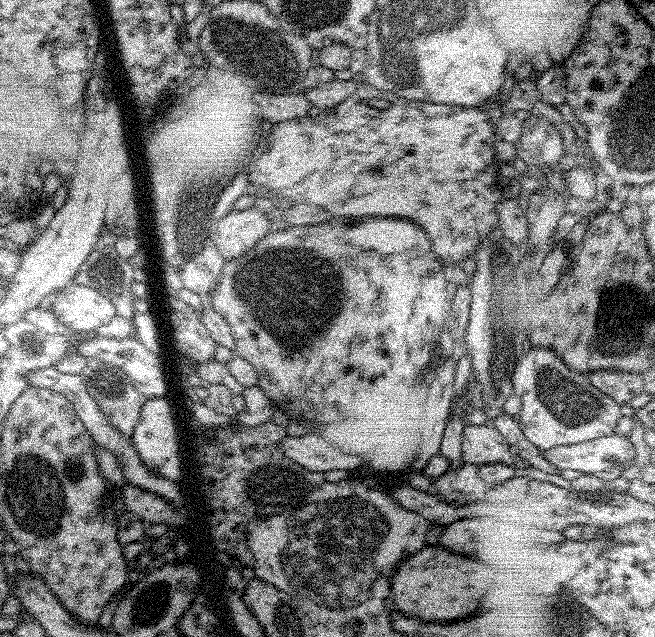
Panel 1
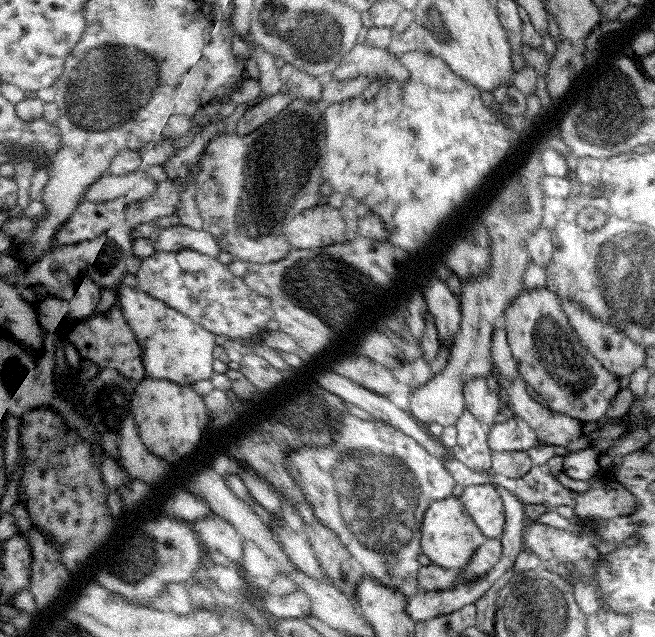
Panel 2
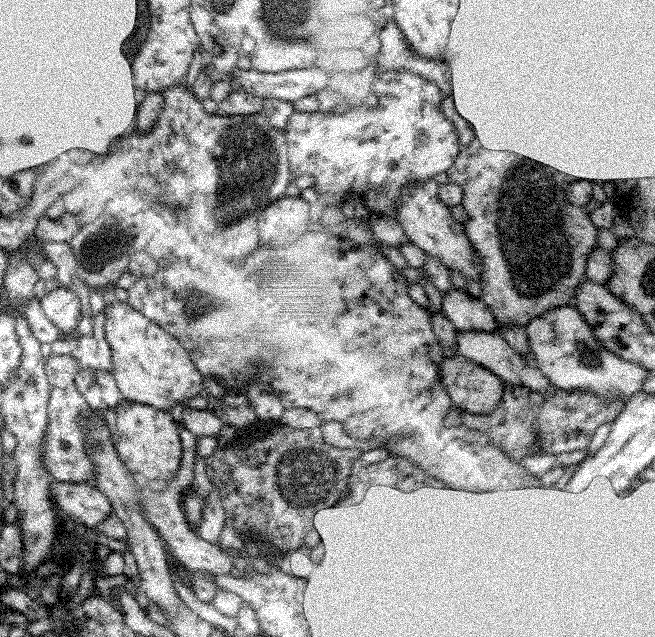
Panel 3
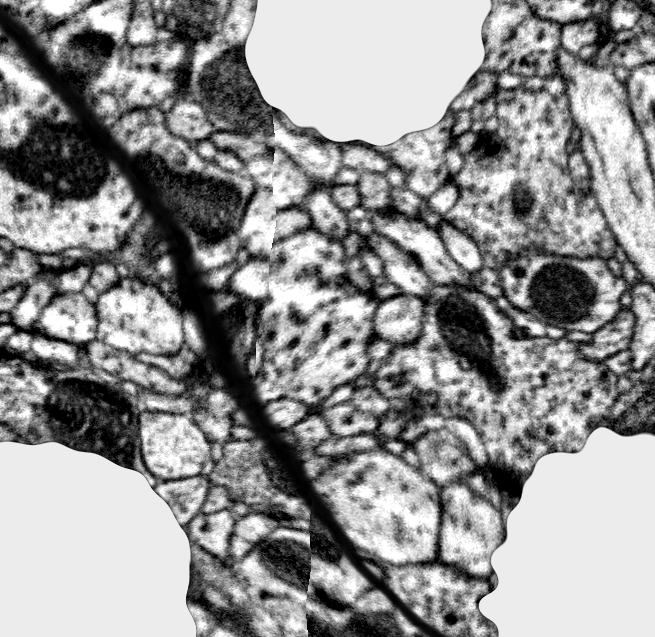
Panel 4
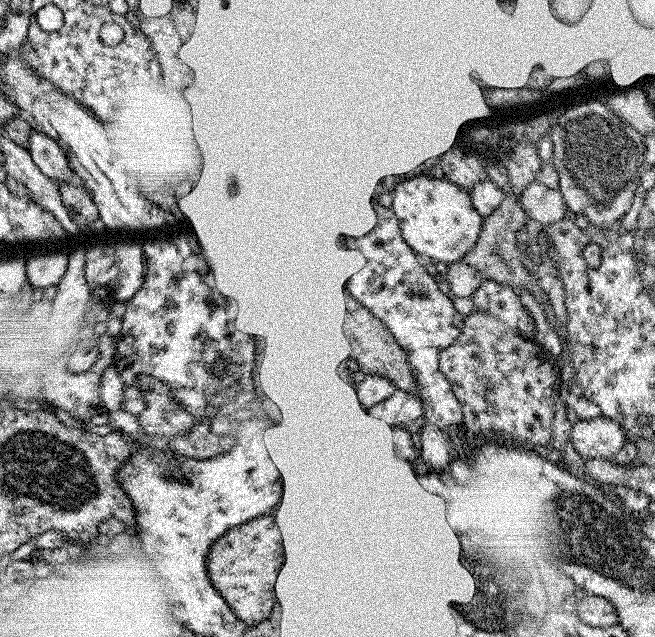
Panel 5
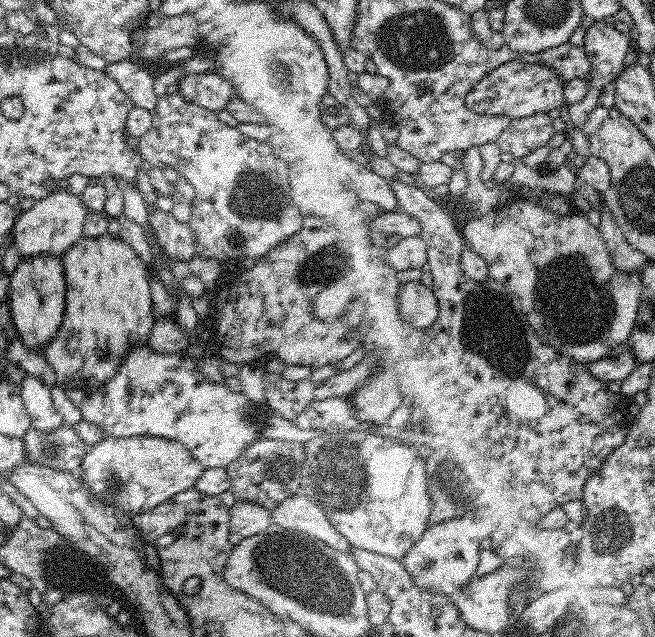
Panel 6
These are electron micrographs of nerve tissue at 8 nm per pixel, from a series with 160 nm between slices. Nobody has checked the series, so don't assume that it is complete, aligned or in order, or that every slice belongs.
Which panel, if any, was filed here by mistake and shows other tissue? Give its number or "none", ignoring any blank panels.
5

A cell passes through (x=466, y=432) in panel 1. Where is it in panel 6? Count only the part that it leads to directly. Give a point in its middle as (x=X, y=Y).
(x=419, y=304)

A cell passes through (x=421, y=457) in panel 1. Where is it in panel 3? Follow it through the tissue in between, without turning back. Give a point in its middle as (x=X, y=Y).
(x=465, y=311)

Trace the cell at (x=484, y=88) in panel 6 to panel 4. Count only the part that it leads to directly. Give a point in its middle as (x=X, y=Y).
(x=481, y=87)

